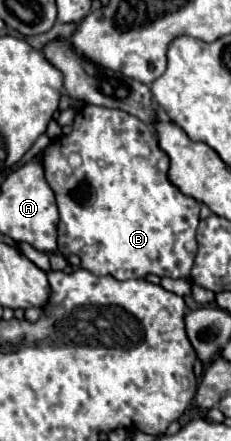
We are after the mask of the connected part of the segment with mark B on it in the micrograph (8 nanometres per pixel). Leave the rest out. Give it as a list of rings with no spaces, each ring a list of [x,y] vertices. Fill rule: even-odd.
[[[85,105],[75,121],[73,121],[73,131],[69,135],[63,135],[55,141],[49,143],[49,147],[45,149],[45,177],[49,187],[53,189],[55,197],[57,197],[57,207],[59,207],[59,251],[67,257],[71,253],[81,257],[81,267],[89,269],[93,275],[105,277],[105,275],[113,275],[115,279],[135,279],[135,277],[145,277],[149,273],[159,275],[159,277],[171,277],[171,279],[191,279],[191,267],[197,255],[197,241],[195,241],[195,233],[197,233],[197,225],[199,225],[199,203],[187,195],[183,195],[177,187],[173,187],[167,179],[167,169],[169,169],[169,159],[167,155],[159,149],[157,145],[157,137],[153,133],[153,129],[139,121],[137,117],[119,111],[119,109],[107,109],[107,107],[97,107],[97,105]],[[71,153],[79,153],[81,155],[81,165],[79,167],[71,167],[69,165],[69,155]]]

